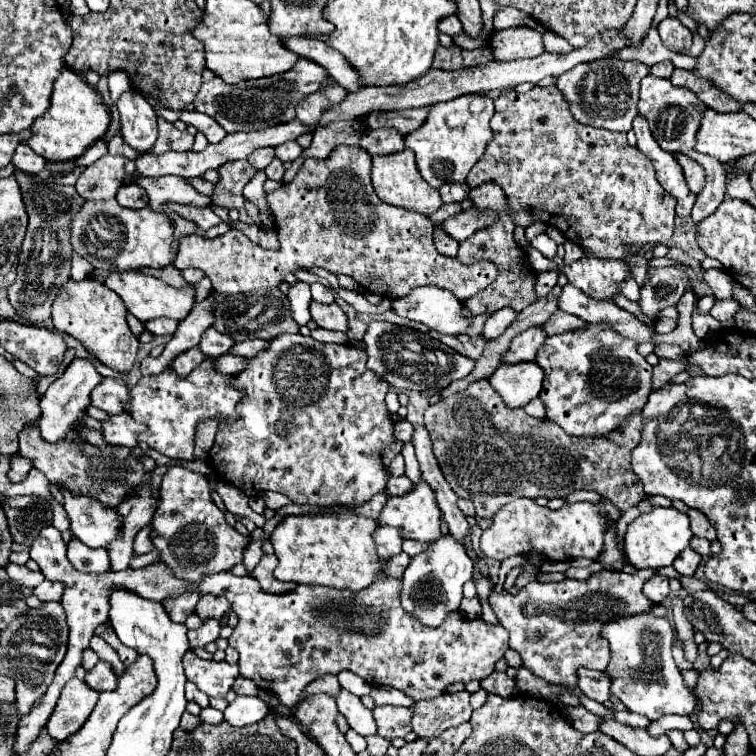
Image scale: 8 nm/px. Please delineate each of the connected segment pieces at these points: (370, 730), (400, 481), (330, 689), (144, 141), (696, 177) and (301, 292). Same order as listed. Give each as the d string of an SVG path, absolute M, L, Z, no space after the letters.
M341 690L337 696L339 712L345 716L351 730L355 730L359 736L371 736L377 732L377 724L373 720L373 714L367 706L363 706L361 698L353 696L351 692Z
M389 476L387 488L385 488L389 496L405 496L409 490L413 490L413 482L407 476L399 476L399 478Z
M325 676L321 680L315 680L311 686L309 686L309 692L325 692L329 696L337 696L337 692L341 690L339 686L339 680L337 676Z
M125 92L117 102L121 116L121 138L137 152L149 152L157 140L157 114L139 92Z
M677 154L677 162L683 168L689 190L693 194L699 194L703 190L703 186L705 186L705 170L703 170L703 166L699 166L695 160L691 160L687 156L681 156L681 154Z
M295 282L293 286L289 286L287 298L291 300L291 312L293 312L295 322L299 326L305 326L311 320L311 316L309 316L309 300L311 300L309 284Z

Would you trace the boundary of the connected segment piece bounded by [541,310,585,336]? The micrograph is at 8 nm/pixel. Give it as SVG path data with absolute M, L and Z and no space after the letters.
M557 310L545 324L541 324L541 328L547 336L551 336L551 334L561 334L561 332L567 332L567 330L573 330L573 328L583 328L583 324L585 322L581 322L581 318L575 318L567 312Z

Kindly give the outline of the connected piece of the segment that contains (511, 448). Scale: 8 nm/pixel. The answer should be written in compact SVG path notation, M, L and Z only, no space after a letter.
M477 380L469 384L467 390L451 394L425 410L425 428L429 430L433 442L433 454L445 480L451 484L459 498L467 498L475 504L477 520L491 518L501 506L515 498L565 498L575 490L593 490L609 498L617 508L627 510L637 506L643 498L643 484L631 470L631 450L639 444L643 416L641 412L629 414L623 424L607 436L569 436L557 424L543 418L531 418L525 410L511 410L501 404L501 398L489 384L489 380Z

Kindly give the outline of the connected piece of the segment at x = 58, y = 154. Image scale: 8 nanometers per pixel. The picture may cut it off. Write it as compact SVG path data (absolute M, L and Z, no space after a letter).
M63 68L63 72L53 82L51 104L43 116L39 116L31 124L31 136L25 140L29 148L33 148L47 162L67 162L79 158L95 140L99 140L111 122L111 114L105 108L101 94L91 88L83 76L77 76L71 68Z

